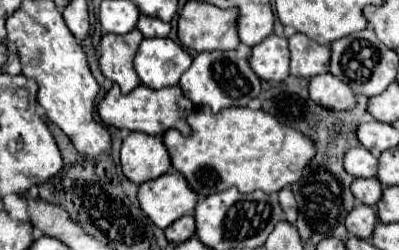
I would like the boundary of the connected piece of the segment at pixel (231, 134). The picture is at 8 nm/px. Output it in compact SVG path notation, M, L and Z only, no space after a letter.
M200 106L190 114L188 124L192 126L188 136L168 130L162 140L170 152L172 166L184 174L200 200L230 186L236 186L244 194L254 190L278 192L298 182L306 164L316 156L314 142L308 136L278 122L274 114L264 110L226 108L214 114L210 106Z

